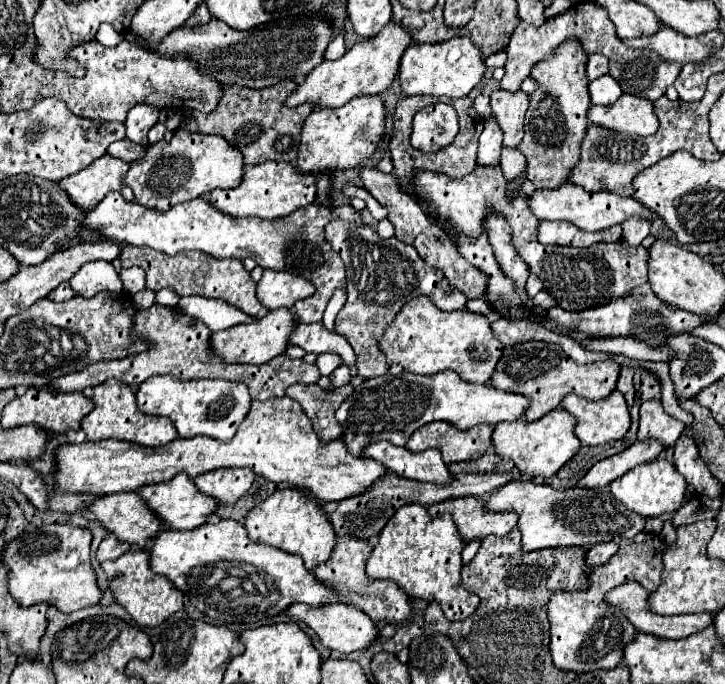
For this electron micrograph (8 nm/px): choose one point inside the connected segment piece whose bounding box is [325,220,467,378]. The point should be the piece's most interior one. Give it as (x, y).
(382, 275)

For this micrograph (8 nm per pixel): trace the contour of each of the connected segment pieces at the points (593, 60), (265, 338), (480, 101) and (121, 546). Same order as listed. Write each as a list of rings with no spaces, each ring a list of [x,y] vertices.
[[[591,54],[587,62],[587,78],[595,80],[595,78],[605,76],[607,72],[609,72],[609,60],[601,54]]]
[[[275,308],[251,324],[237,324],[233,328],[215,332],[211,336],[211,344],[213,344],[213,350],[217,352],[217,356],[221,356],[227,362],[265,364],[287,350],[289,336],[295,330],[295,326],[297,326],[297,318],[289,308]]]
[[[483,92],[475,98],[475,110],[479,116],[489,118],[491,116],[491,108],[489,108],[489,92]]]
[[[109,534],[109,536],[99,544],[97,560],[99,560],[99,562],[105,562],[105,560],[117,560],[121,554],[129,552],[129,548],[131,548],[129,542],[121,542],[121,540],[117,540],[113,534]]]

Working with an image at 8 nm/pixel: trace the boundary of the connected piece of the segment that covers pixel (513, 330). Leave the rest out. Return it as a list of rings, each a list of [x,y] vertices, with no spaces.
[[[497,318],[491,324],[493,332],[505,346],[521,344],[521,342],[531,342],[531,340],[547,340],[547,342],[557,342],[563,346],[563,338],[557,334],[551,334],[547,328],[541,328],[537,322],[529,320],[501,320]]]

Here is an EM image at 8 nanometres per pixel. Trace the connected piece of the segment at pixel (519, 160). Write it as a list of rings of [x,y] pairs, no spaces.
[[[503,148],[503,152],[501,152],[501,170],[503,170],[503,176],[509,182],[509,186],[507,186],[507,196],[509,198],[521,194],[519,178],[525,172],[525,168],[527,168],[527,160],[519,150]]]

